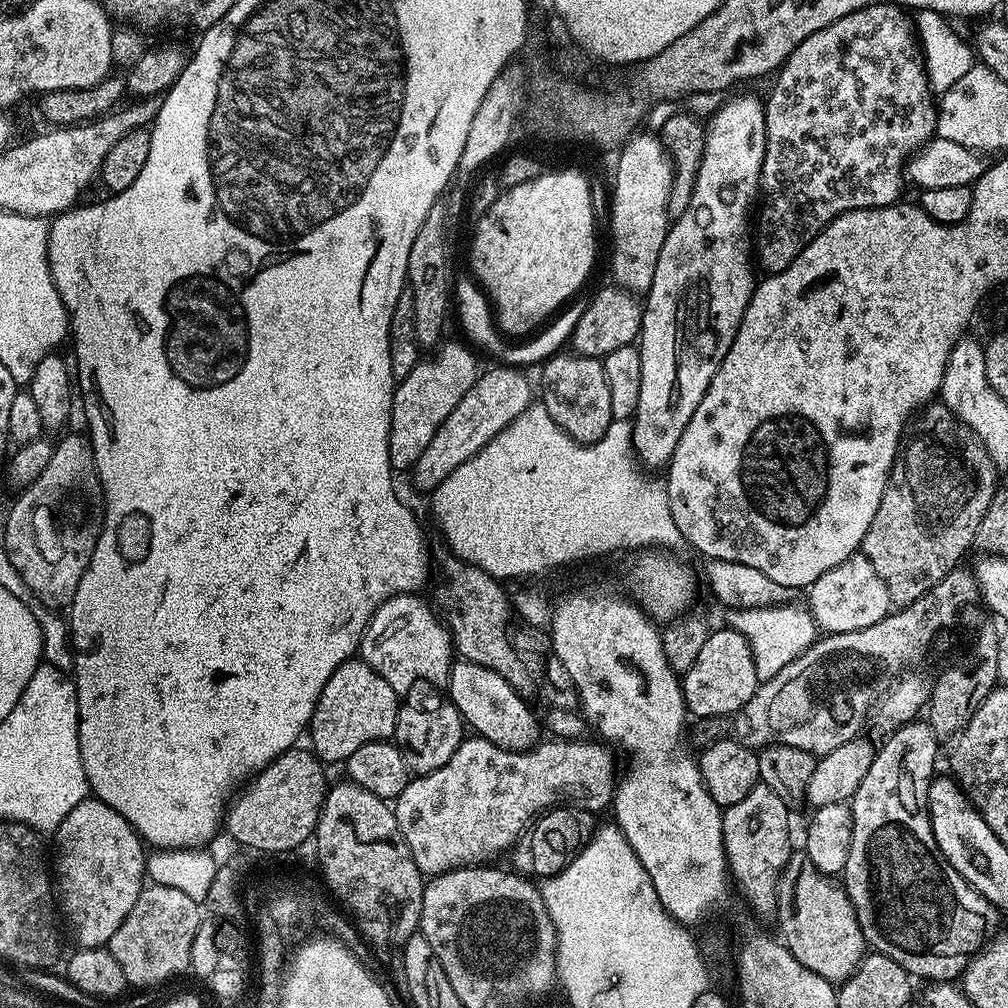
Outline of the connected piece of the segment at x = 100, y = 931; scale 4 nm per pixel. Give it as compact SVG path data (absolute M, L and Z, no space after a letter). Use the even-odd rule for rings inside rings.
M95 798L83 800L75 807L60 823L59 828L55 829L55 836L56 844L60 847L60 857L57 860L55 857L54 872L58 877L59 891L68 895L65 900L63 897L62 908L72 915L72 924L76 927L77 938L80 939L79 947L99 948L107 945L114 938L118 926L122 926L126 914L134 910L146 887L146 851L144 852L142 837L131 822L122 818L122 814Z

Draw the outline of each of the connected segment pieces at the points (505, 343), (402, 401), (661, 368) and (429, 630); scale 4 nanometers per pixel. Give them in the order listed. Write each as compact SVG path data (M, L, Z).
M457 279L454 284L454 312L455 315L456 312L460 315L460 328L468 335L466 337L467 343L475 346L481 353L484 351L489 352L492 356L497 356L500 359L497 361L504 366L525 366L524 364L536 363L536 365L539 365L547 360L549 356L557 355L563 349L560 347L563 344L565 347L571 341L574 326L578 326L578 318L582 318L584 313L584 304L576 303L569 303L551 323L541 327L531 338L524 338L519 342L513 342L505 333L501 332L492 302L488 299L487 292L480 287L475 279Z
M446 340L435 349L437 352L429 360L428 357L421 358L414 370L410 370L410 374L406 374L406 378L397 383L392 399L388 443L393 469L411 470L416 465L446 418L450 418L458 402L466 398L480 377L482 365L476 361L477 353L467 343Z
M736 96L733 100L728 100L716 113L712 116L712 128L707 129L704 137L704 156L700 159L696 176L696 185L693 186L692 192L692 209L684 212L680 217L675 217L674 223L669 229L669 234L664 243L662 251L658 258L658 266L654 268L654 282L649 286L646 293L646 299L643 301L643 312L640 318L640 334L638 337L638 347L640 349L640 357L642 358L642 394L638 394L638 410L632 424L632 443L635 451L649 452L656 460L668 462L672 459L678 440L682 438L682 434L686 430L686 422L690 422L690 418L694 414L694 410L698 410L698 402L702 402L702 398L706 394L706 390L710 386L710 382L714 378L714 374L718 370L718 366L722 362L722 358L726 354L726 350L730 350L730 346L736 337L736 327L742 322L744 311L748 305L748 299L752 296L754 287L754 279L752 280L752 268L750 263L750 220L748 224L748 203L752 199L757 199L758 189L760 186L760 171L762 170L762 162L764 161L764 106L765 101L760 100L756 96Z
M401 594L387 600L368 621L358 649L359 659L386 678L397 694L410 691L419 680L447 685L448 672L454 663L449 631L442 624L440 626L418 597L416 594Z

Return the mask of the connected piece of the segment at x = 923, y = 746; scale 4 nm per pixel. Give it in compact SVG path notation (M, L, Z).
M917 718L909 720L907 724L901 724L895 729L896 732L868 761L866 778L858 786L858 790L852 795L850 807L852 810L852 837L850 838L850 850L846 858L846 866L842 873L842 887L847 892L850 902L856 911L856 917L860 923L860 929L864 935L864 943L872 952L880 952L886 958L894 958L898 966L902 966L908 971L909 976L928 980L927 982L956 982L964 975L964 970L968 966L969 959L976 955L981 948L985 947L989 939L988 931L992 928L992 923L998 915L997 909L986 897L978 894L968 886L968 883L944 861L944 855L940 853L940 847L936 845L936 839L932 833L932 819L928 817L928 787L932 784L936 768L936 755L940 752L941 737L936 735L936 731L929 726L927 719Z

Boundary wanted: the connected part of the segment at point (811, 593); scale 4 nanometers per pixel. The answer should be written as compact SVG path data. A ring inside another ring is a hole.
M863 554L846 558L846 562L822 574L822 578L818 578L807 589L806 596L809 598L807 605L817 625L823 631L825 628L824 632L828 634L875 629L889 619L894 608L886 582Z

